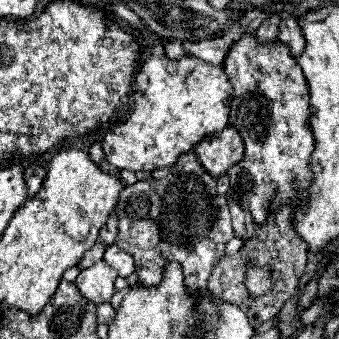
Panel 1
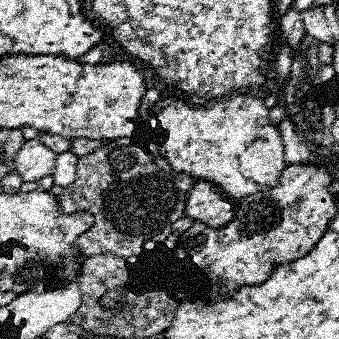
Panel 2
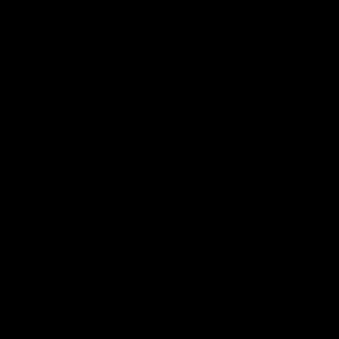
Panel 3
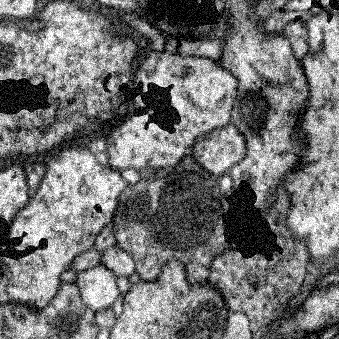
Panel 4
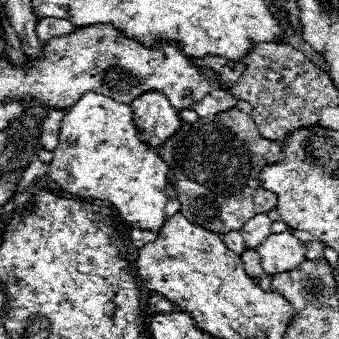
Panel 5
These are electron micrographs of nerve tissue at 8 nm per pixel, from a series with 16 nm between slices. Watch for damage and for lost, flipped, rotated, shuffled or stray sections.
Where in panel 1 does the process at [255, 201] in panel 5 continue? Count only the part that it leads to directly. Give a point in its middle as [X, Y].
[177, 215]

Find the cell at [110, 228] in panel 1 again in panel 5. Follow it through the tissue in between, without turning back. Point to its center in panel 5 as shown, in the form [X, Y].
[234, 240]

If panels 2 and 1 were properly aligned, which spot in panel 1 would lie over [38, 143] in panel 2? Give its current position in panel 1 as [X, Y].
[83, 272]

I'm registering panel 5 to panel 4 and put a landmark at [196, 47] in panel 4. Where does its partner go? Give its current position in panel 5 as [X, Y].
[50, 130]

